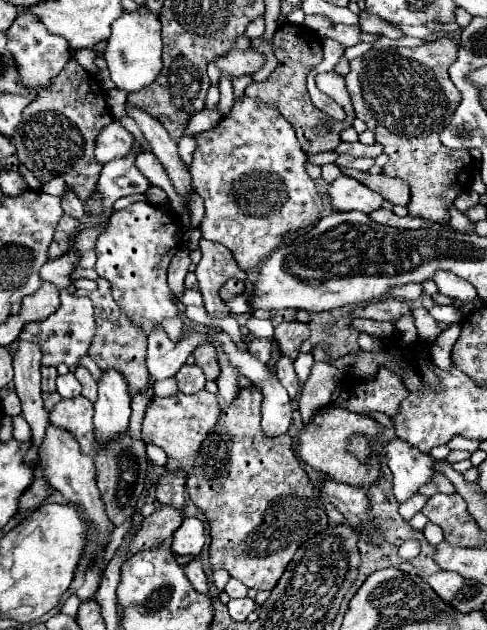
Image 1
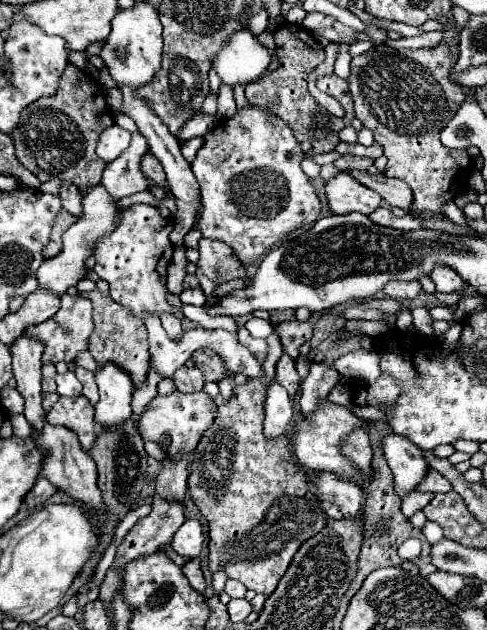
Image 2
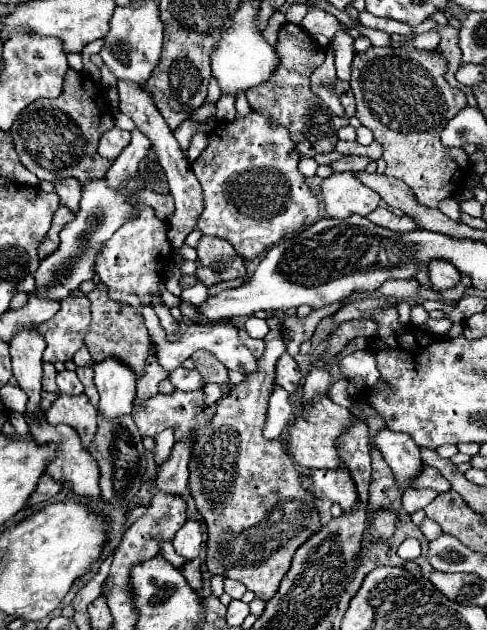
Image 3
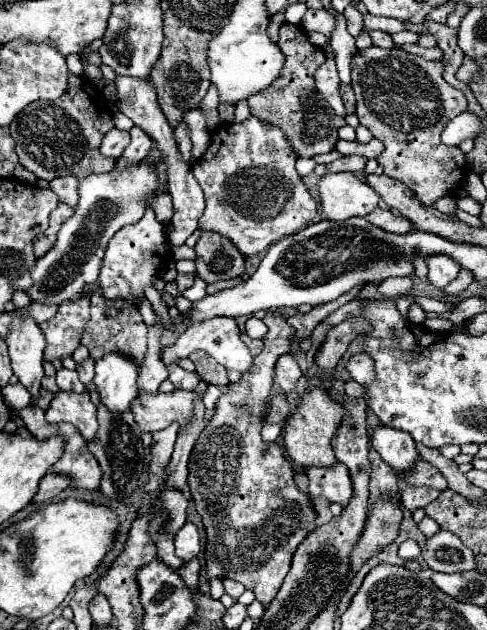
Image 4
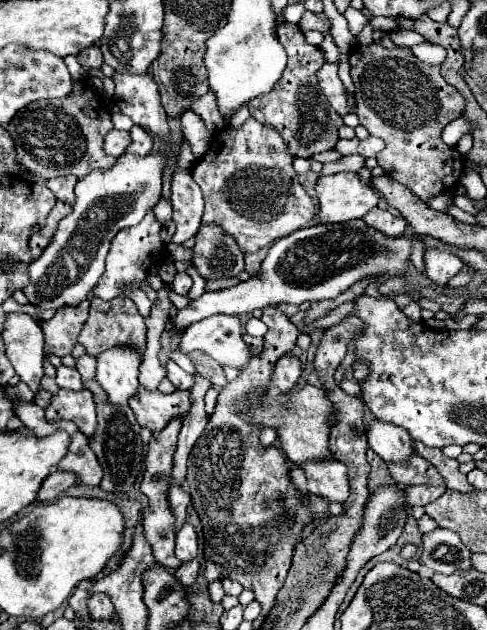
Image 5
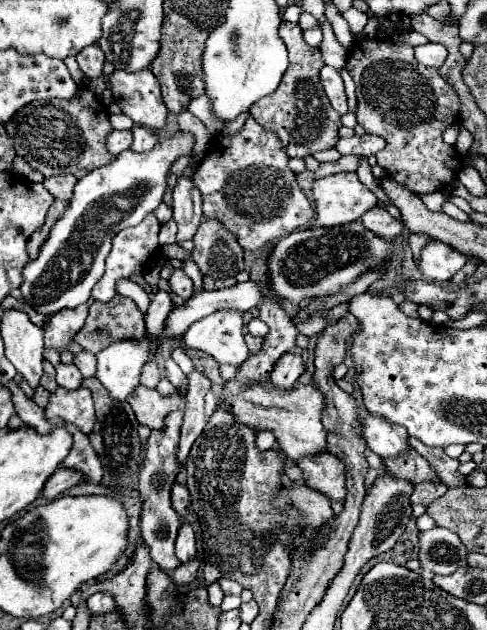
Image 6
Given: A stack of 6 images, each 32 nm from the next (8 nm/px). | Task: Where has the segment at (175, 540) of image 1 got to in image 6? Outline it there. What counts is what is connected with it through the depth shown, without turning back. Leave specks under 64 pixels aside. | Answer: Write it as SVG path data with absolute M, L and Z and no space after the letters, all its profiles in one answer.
M184 522L178 530L178 538L176 538L176 556L180 562L188 562L196 556L196 536L194 530L188 522Z

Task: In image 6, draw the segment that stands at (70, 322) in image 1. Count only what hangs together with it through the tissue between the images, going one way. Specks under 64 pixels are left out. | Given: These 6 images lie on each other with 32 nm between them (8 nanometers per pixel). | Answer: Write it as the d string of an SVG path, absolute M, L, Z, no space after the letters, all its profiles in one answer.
M88 302L76 308L64 308L58 314L54 314L50 322L44 326L46 348L54 348L60 354L68 352L70 342L74 342L74 336L76 332L80 332L86 318L88 318Z

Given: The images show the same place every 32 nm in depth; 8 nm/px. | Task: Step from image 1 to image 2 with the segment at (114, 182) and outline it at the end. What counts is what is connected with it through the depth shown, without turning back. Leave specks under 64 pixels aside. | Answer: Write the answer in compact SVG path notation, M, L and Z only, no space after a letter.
M132 134L130 146L124 154L104 168L100 184L112 198L124 198L148 189L146 176L140 170L140 158L149 151L148 143L142 134Z

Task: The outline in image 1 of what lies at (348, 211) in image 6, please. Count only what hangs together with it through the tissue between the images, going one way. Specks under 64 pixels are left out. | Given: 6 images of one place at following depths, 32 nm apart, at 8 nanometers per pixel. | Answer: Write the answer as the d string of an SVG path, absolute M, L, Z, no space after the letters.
M340 174L328 188L328 194L332 198L332 206L340 212L348 210L360 210L370 214L372 210L378 210L384 202L384 196L370 190L368 186L360 184L358 180L352 180L344 174Z

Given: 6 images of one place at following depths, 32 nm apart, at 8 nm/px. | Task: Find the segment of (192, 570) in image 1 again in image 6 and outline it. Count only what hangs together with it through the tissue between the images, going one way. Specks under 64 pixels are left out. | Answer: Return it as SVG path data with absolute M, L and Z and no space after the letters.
M192 560L192 562L180 564L180 566L172 572L172 578L174 578L176 584L186 586L186 584L192 584L192 582L194 582L196 572L198 572L198 560Z

